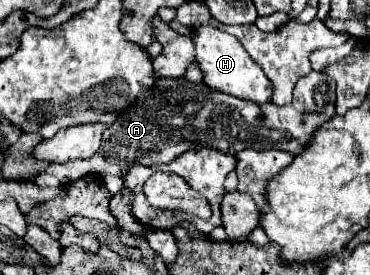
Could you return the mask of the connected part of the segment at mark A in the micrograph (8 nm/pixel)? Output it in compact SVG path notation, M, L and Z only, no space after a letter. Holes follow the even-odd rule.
M319 72L303 76L293 92L293 102L287 106L277 104L251 104L247 100L215 92L203 84L193 84L185 78L157 78L155 88L149 88L139 96L131 108L127 108L105 132L101 148L89 160L73 160L67 164L51 164L47 174L53 174L67 184L87 174L103 176L111 194L117 194L123 186L123 176L131 164L157 166L167 164L187 150L215 148L227 154L237 154L245 148L253 150L285 150L291 154L305 152L315 132L335 116L335 82ZM205 108L205 122L201 116L199 126L191 124L191 118Z

